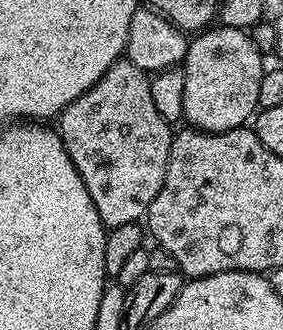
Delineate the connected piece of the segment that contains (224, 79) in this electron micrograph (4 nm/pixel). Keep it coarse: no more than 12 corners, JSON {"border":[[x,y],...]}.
{"border":[[240,29],[189,40],[184,119],[241,127],[259,110],[264,55]]}

